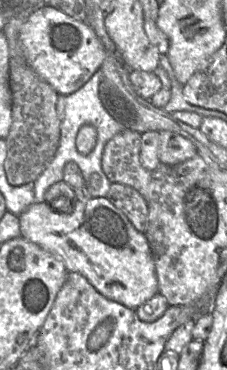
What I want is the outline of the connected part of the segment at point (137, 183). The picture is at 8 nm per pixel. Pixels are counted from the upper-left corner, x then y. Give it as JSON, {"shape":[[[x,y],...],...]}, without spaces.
{"shape":[[[126,129],[106,143],[101,165],[111,183],[128,185],[148,201],[152,176],[141,164],[140,148],[141,134]]]}

